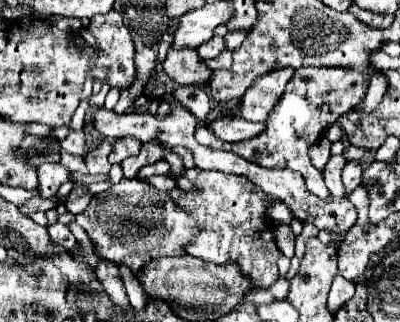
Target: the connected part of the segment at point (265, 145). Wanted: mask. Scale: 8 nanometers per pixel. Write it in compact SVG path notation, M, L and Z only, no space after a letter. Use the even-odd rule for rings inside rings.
M301 67L295 71L291 81L287 83L285 93L281 99L275 103L271 109L267 121L265 121L265 131L261 131L257 137L239 141L239 143L223 143L221 139L213 137L207 127L199 127L195 137L207 147L215 149L227 149L227 151L237 151L241 157L261 163L263 167L269 169L279 169L287 167L293 171L299 171L305 177L307 189L315 193L317 197L325 199L329 195L321 171L311 163L309 159L309 149L319 143L323 137L325 129L333 123L339 121L341 115L349 113L361 103L361 97L365 95L367 81L361 81L361 73L353 73L353 69L329 69L329 67Z

